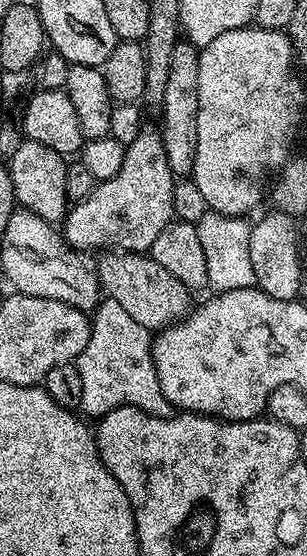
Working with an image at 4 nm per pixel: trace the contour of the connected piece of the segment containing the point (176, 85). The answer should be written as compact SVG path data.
M178 40L175 52L171 52L171 69L167 71L167 85L163 91L163 104L159 107L161 126L159 133L167 152L167 164L178 178L188 179L195 168L195 148L199 145L199 60L198 47L188 40Z

